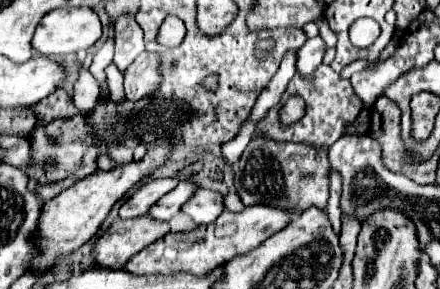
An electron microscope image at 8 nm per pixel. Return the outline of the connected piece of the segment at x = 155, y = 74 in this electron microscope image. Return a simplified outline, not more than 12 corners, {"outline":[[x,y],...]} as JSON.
{"outline":[[144,51],[126,69],[128,101],[140,101],[162,83],[158,53]]}

